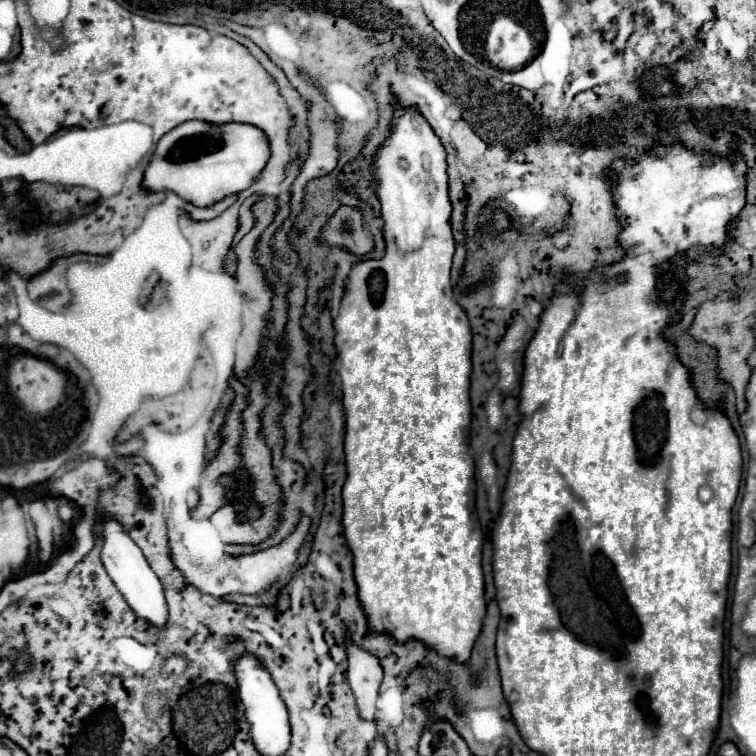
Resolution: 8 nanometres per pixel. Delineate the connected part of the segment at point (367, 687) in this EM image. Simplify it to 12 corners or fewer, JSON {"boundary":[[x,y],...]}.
{"boundary":[[345,635],[347,681],[373,723],[383,667]]}

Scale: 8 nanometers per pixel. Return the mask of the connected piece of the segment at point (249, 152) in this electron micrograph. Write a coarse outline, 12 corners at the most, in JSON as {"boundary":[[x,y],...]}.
{"boundary":[[185,121],[143,185],[197,207],[247,189],[269,159],[261,129]]}

